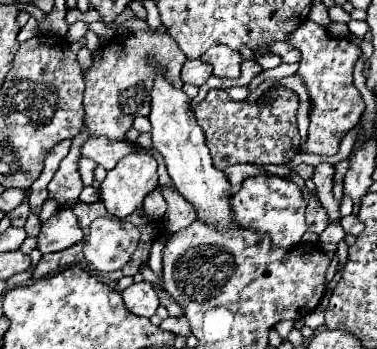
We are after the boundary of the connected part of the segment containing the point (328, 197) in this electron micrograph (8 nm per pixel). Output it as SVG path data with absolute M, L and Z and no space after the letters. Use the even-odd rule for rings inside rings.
M320 164L314 168L314 176L312 182L316 184L316 192L318 192L318 200L324 206L324 210L328 212L332 222L340 220L338 214L338 202L332 196L332 176L334 176L334 166L332 164Z

